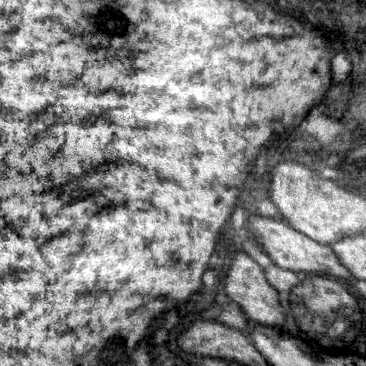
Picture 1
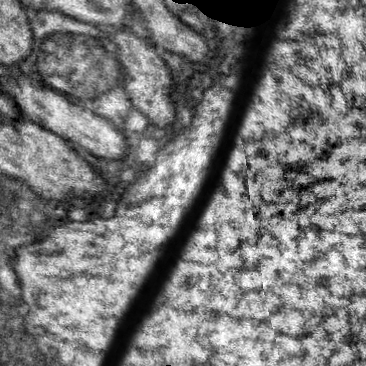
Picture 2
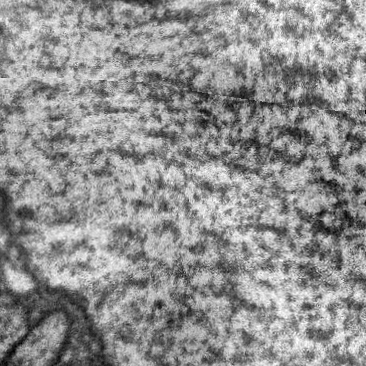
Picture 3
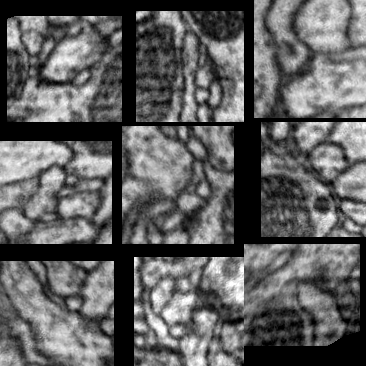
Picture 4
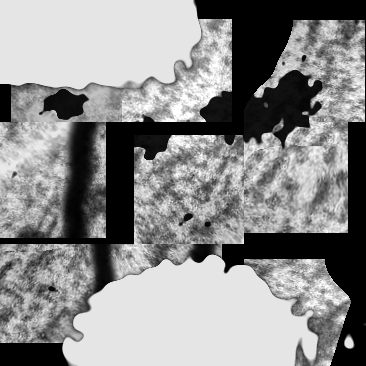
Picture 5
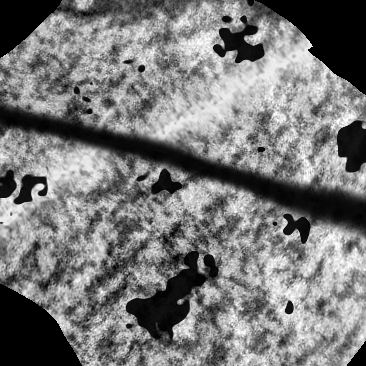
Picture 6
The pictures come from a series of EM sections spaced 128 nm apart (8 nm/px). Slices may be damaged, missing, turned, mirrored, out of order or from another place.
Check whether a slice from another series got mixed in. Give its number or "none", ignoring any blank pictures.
4

